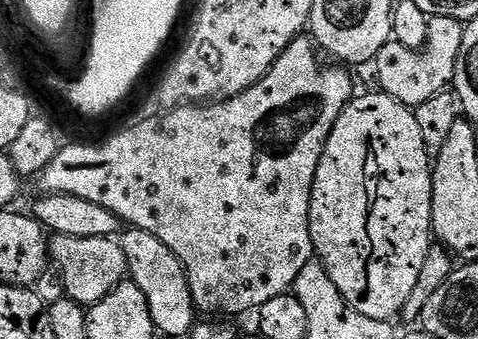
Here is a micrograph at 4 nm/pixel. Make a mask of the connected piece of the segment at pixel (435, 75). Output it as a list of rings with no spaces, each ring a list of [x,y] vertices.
[[[431,16],[428,25],[428,41],[422,50],[408,49],[408,45],[400,45],[393,41],[384,45],[380,53],[372,61],[372,68],[378,74],[381,94],[400,101],[400,105],[411,109],[424,105],[431,97],[447,90],[453,84],[459,40],[448,35],[451,19]]]

